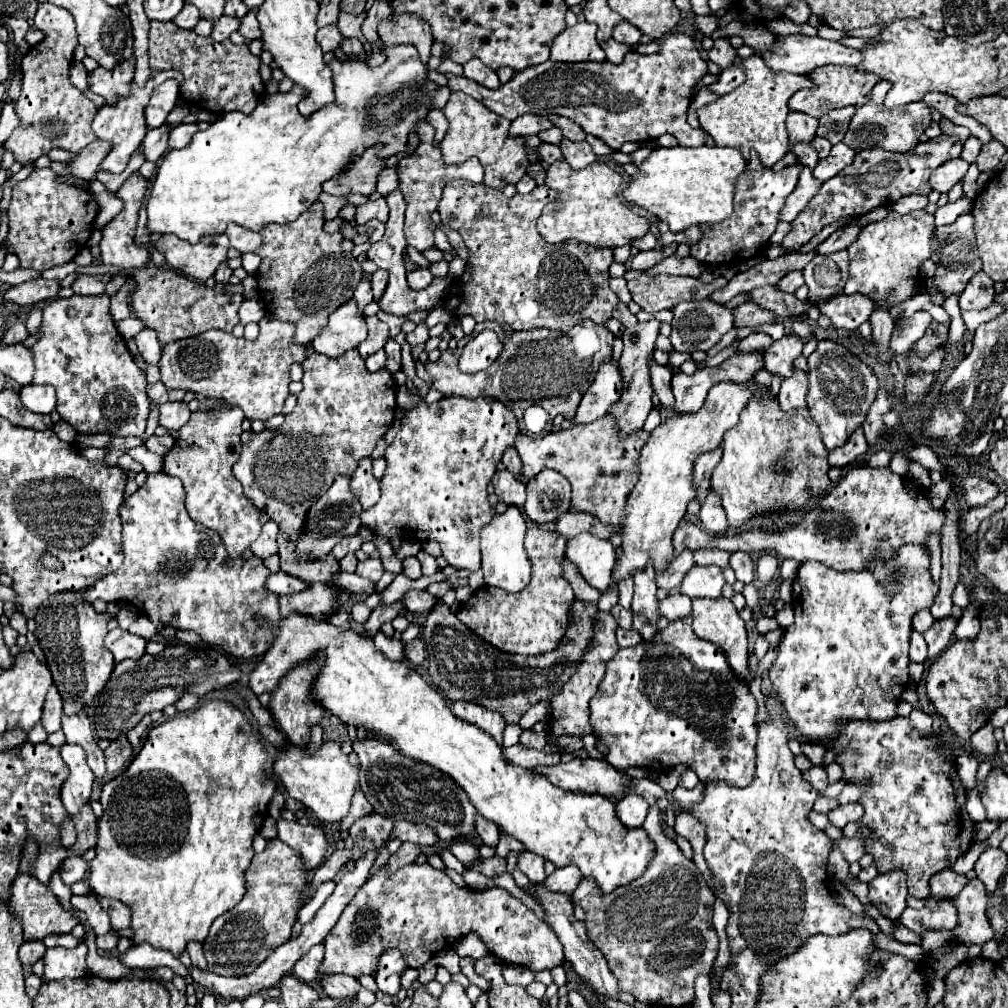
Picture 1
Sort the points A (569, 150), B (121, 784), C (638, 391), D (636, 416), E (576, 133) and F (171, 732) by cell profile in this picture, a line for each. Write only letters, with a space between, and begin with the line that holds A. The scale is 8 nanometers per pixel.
A
B F
C D
E

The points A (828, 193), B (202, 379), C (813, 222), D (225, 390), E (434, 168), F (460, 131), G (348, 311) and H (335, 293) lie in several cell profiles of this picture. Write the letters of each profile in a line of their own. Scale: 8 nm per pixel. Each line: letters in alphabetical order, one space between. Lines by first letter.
A C
B D
E
F
G
H

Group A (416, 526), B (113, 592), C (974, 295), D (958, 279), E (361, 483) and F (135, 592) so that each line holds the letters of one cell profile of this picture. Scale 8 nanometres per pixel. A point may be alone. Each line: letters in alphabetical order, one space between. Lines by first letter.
A
B F
C
D
E

